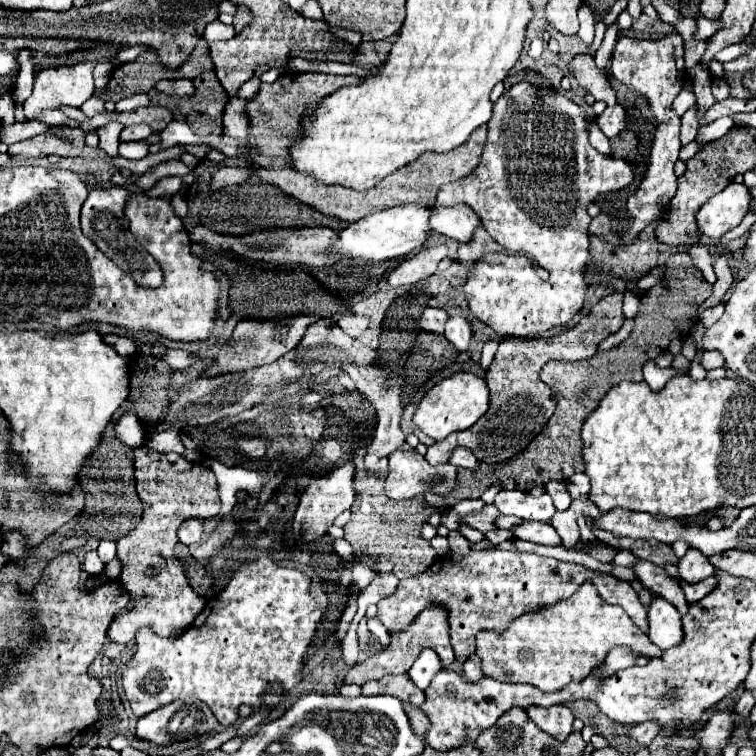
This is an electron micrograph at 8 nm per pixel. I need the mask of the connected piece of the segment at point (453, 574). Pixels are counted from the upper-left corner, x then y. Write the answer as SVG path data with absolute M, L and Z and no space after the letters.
M471 551L467 557L453 557L451 553L439 557L423 575L401 579L395 595L385 597L377 603L377 617L389 633L405 631L419 611L427 605L437 603L449 611L451 645L455 659L465 663L469 655L475 653L475 635L479 631L507 631L509 623L519 615L539 611L547 605L559 603L559 599L569 599L577 585L583 581L595 583L599 597L611 605L619 605L635 621L641 631L647 631L647 611L639 601L639 595L631 583L621 581L609 573L589 571L575 563L563 563L551 557L539 557L533 553L519 551Z

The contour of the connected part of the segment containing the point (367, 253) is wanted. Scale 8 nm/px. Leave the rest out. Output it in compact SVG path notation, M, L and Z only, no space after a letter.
M407 203L399 207L391 207L373 215L367 215L355 223L351 223L347 229L339 231L339 239L333 245L333 253L341 255L341 259L359 259L369 263L379 263L385 259L409 255L411 251L419 249L427 237L433 233L429 227L429 217L433 213L433 207L423 207L421 203Z

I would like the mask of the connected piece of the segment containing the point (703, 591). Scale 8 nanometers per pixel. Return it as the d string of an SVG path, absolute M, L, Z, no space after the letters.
M711 575L709 579L705 579L701 583L681 583L681 589L685 591L685 597L687 597L689 603L697 603L705 595L709 595L715 587L717 587L717 577L715 575Z

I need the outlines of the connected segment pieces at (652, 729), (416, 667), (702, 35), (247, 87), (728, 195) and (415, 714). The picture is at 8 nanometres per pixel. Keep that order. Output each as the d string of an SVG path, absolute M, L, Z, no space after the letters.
M641 723L641 725L631 727L627 735L629 735L631 739L635 739L639 745L647 747L647 745L655 739L657 733L659 733L659 725L657 725L657 723Z
M423 649L419 659L413 663L413 667L409 669L409 679L419 687L419 689L427 689L431 679L435 677L435 673L441 669L439 657L435 655L435 651L431 649Z
M703 17L697 19L697 25L699 25L699 29L697 29L699 41L707 41L711 35L715 35L719 29L723 29L723 25L719 21L709 21L709 19L703 19Z
M254 76L249 81L245 82L237 92L238 97L245 97L245 99L253 99L259 91L261 81Z
M731 183L721 193L713 195L711 199L707 199L707 203L703 203L703 207L697 213L701 233L717 241L743 221L743 217L749 211L749 201L749 189L737 183Z
M407 703L407 715L409 715L409 721L411 721L411 727L415 731L415 735L419 737L425 737L425 731L429 727L429 719L423 711L419 711L419 707Z

